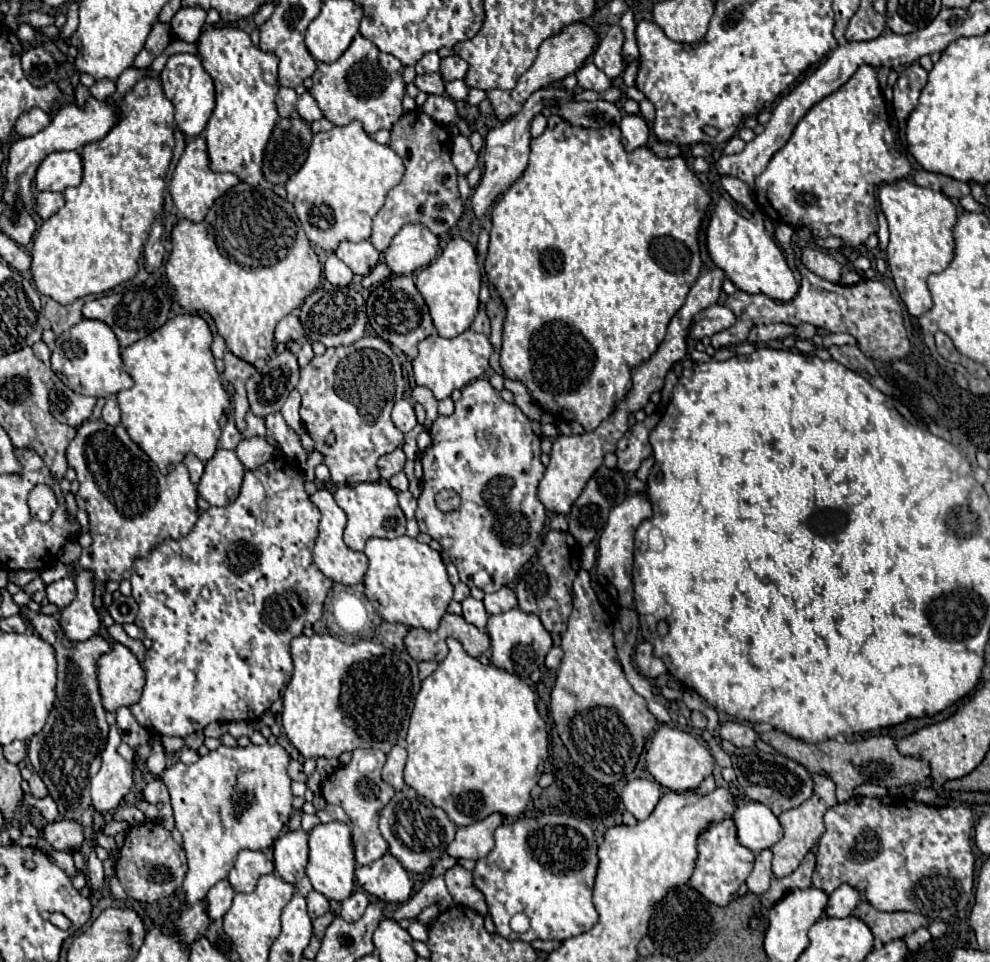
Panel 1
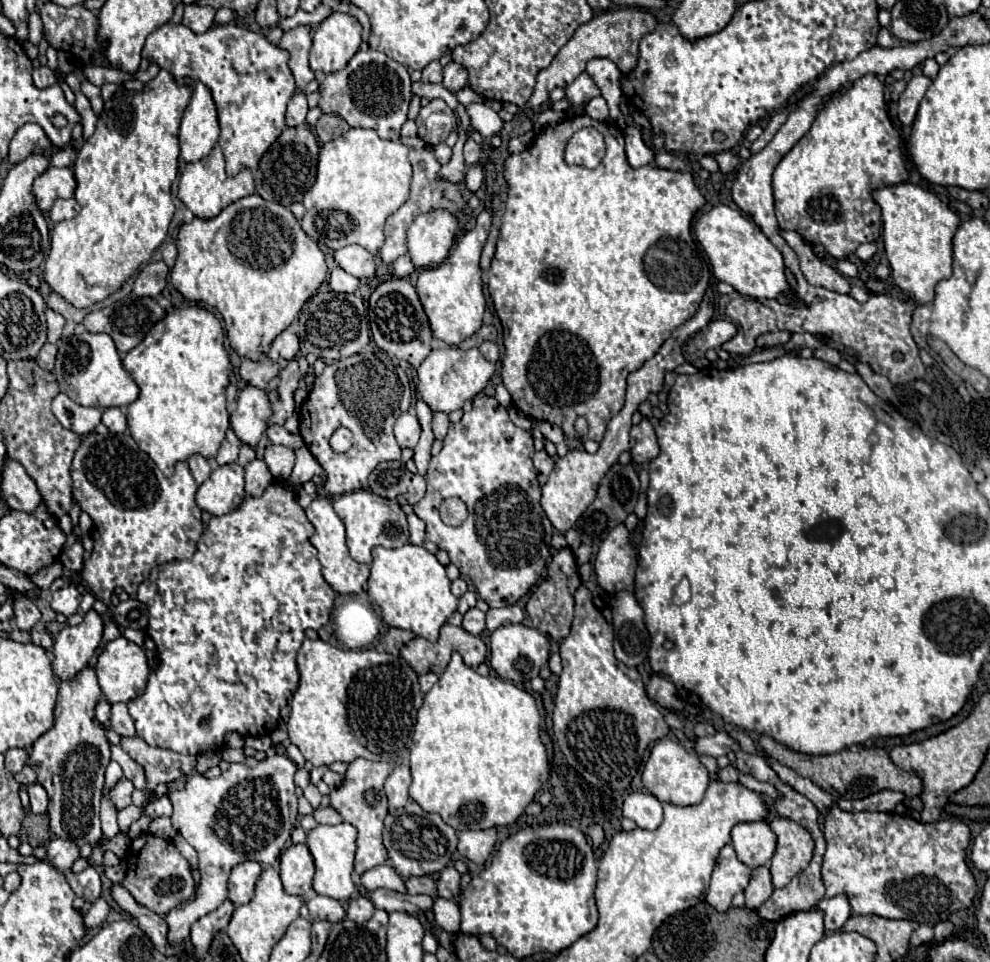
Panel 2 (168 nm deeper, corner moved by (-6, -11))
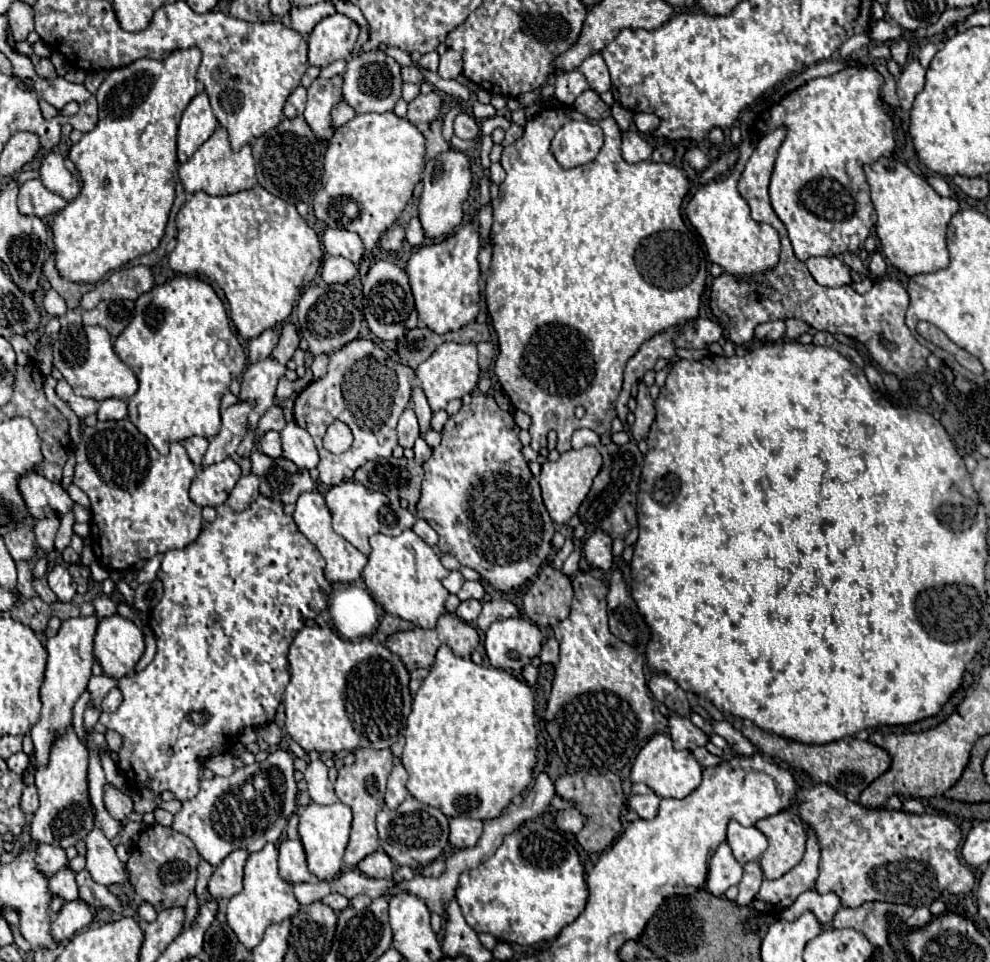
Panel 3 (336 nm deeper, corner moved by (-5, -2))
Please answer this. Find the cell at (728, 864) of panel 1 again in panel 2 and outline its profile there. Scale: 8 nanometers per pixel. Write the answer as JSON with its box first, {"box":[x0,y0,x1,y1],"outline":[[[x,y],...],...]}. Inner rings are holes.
{"box":[706,843,752,911],"outline":[[[728,843],[726,847],[722,847],[718,855],[716,867],[712,871],[710,887],[706,893],[706,901],[716,911],[726,911],[732,905],[734,895],[746,889],[750,877],[752,877],[752,869],[738,861],[732,843]]]}

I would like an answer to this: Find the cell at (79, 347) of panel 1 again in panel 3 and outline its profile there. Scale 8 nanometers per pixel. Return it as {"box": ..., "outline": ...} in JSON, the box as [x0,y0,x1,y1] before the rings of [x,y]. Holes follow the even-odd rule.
{"box":[53,324,137,400],"outline":[[[85,324],[63,326],[53,340],[53,366],[63,374],[75,394],[93,400],[121,398],[129,400],[137,392],[137,378],[129,366],[113,350],[113,342],[105,328],[89,328]]]}

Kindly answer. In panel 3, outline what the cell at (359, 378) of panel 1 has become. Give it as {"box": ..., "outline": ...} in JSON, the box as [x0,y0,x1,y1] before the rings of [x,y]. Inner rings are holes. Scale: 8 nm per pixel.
{"box":[293,338,415,486],"outline":[[[357,338],[345,344],[345,348],[331,354],[327,376],[311,382],[295,398],[295,406],[293,406],[295,422],[301,428],[305,428],[311,434],[311,438],[315,440],[315,446],[321,458],[317,466],[319,480],[325,486],[335,486],[345,480],[351,480],[355,470],[369,460],[391,456],[393,448],[397,446],[395,426],[397,426],[401,412],[407,408],[411,400],[413,378],[415,378],[415,372],[409,366],[403,366],[391,360],[371,340]],[[335,420],[345,422],[355,436],[351,448],[339,456],[327,452],[321,442],[327,426]]]}

